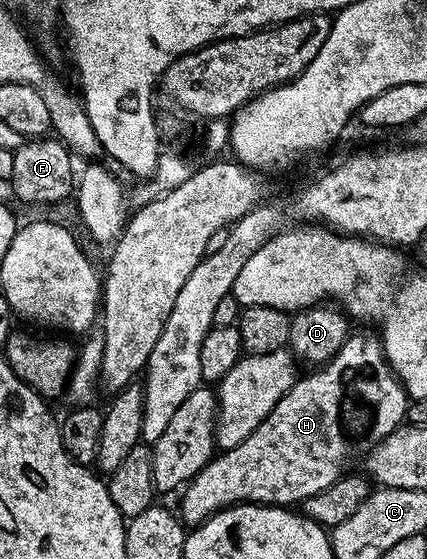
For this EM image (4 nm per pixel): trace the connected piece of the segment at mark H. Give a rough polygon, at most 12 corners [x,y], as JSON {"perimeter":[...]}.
{"perimeter":[[371,332],[182,489],[184,525],[299,506],[407,420]]}

